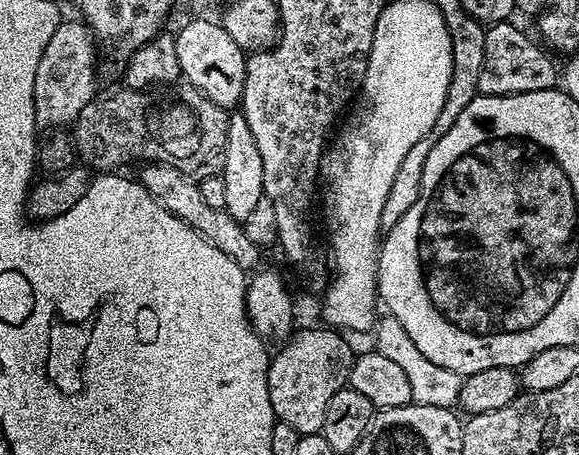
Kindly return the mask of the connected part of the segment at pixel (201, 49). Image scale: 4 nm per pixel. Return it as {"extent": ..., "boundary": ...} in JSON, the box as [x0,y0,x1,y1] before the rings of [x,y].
{"extent":[175,16,246,108],"boundary":[[[196,16],[193,22],[175,31],[180,73],[187,85],[205,94],[214,104],[225,108],[239,107],[246,84],[246,51],[230,40],[230,32],[226,32],[219,21],[211,22],[204,17],[208,16]]]}

